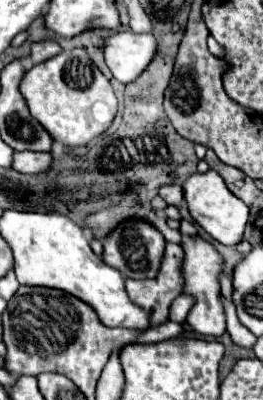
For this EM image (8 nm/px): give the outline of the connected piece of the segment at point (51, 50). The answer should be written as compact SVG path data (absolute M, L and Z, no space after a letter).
M42 41L42 43L34 43L32 45L32 53L30 53L30 65L38 65L38 63L44 63L46 59L58 55L62 49L58 43L54 41Z

